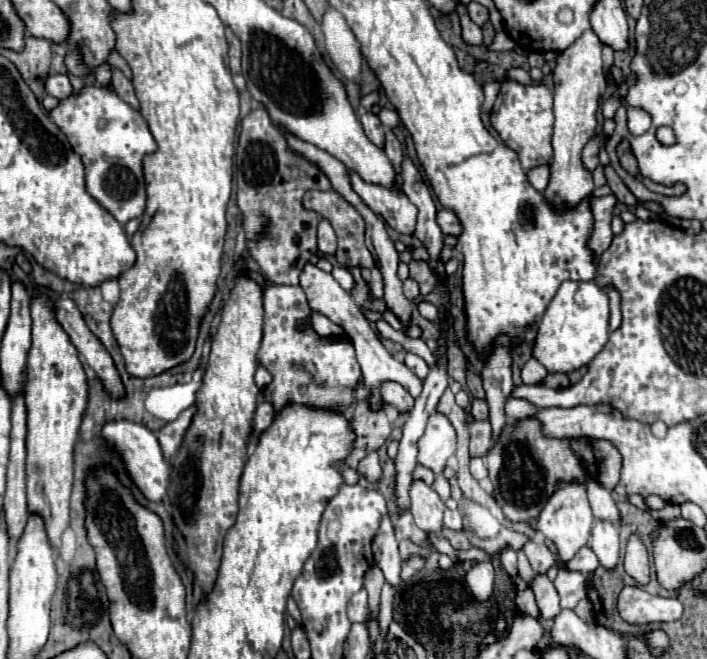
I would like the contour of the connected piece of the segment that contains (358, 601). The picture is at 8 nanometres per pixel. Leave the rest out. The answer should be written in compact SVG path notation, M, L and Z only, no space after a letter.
M361 589L359 593L355 593L349 601L349 607L347 607L347 613L349 613L349 621L351 623L363 623L365 617L367 617L367 591Z

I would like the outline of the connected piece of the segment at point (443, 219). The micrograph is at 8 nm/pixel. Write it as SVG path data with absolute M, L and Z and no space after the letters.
M441 209L441 211L437 213L437 223L439 223L439 227L441 227L441 231L443 231L445 235L455 235L455 237L459 237L461 231L463 231L463 225L461 225L459 217L457 217L451 209Z

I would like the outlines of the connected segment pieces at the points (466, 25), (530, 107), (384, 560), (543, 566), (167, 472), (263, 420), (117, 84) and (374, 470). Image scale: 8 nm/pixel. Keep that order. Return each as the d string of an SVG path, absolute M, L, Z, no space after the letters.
M457 3L457 13L459 13L459 19L461 19L461 29L463 29L461 37L463 37L463 43L467 43L467 45L481 45L483 43L481 29L469 19L467 9Z
M513 79L501 81L497 101L491 111L491 125L503 139L503 143L513 149L523 165L523 169L533 169L547 165L551 161L551 125L553 125L553 91L544 84L533 84L525 87Z
M383 515L383 521L379 523L379 529L375 533L375 539L373 539L373 557L375 557L375 565L383 571L385 579L389 583L393 583L393 585L399 585L401 557L399 557L397 539L395 539L389 515Z
M529 539L525 543L523 551L525 551L525 555L527 555L533 571L537 571L537 573L545 573L549 567L555 565L555 559L553 559L553 555L551 555L551 551L547 549L545 543L537 543L537 541Z
M113 421L103 427L103 437L121 453L125 469L129 471L129 475L137 483L137 487L143 491L143 495L149 501L161 501L167 495L167 485L169 485L169 477L171 477L171 463L167 463L167 459L163 457L157 435L139 423Z
M259 403L253 419L253 439L257 439L273 421L273 407L269 403Z
M113 69L113 79L111 79L111 83L113 83L113 87L115 87L115 93L117 93L123 101L127 101L133 109L139 107L137 97L135 97L135 89L133 89L131 81L129 81L119 69Z
M369 453L367 457L363 457L357 465L357 471L369 481L369 483L375 483L379 481L381 477L381 465L379 465L379 459L377 459L377 453Z

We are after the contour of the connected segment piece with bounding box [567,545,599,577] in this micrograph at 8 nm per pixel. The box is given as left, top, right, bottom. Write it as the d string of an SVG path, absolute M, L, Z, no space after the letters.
M585 545L583 549L579 549L579 553L567 563L569 569L573 569L573 571L581 571L581 573L587 575L587 577L597 569L597 565L599 565L599 561L597 561L593 549L587 547L587 545Z

